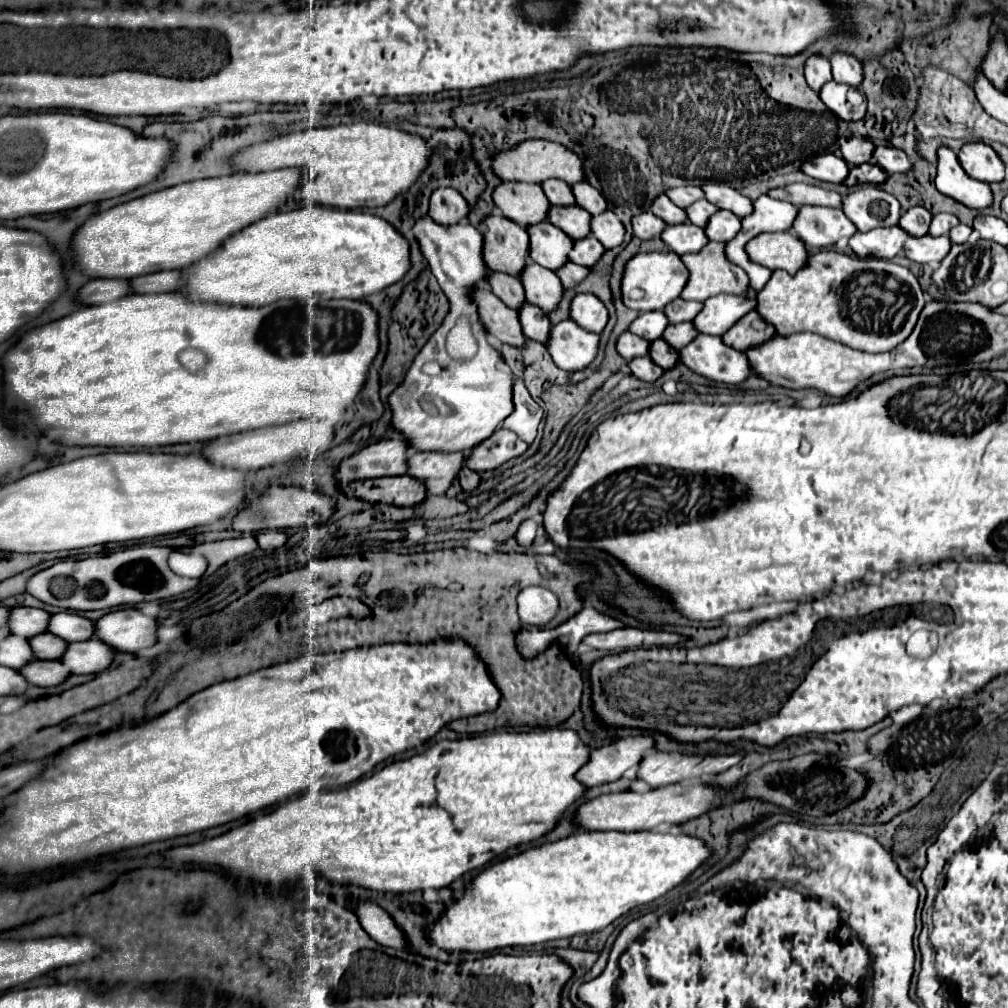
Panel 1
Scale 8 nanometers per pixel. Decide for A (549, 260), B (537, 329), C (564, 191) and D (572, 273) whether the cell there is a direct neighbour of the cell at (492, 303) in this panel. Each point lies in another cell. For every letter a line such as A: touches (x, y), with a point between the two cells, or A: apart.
A: apart
B: touches (520, 325)
C: apart
D: apart

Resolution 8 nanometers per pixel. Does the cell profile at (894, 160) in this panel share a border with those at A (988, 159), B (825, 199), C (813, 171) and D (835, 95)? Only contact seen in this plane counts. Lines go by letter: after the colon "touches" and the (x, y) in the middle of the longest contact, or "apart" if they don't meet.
A: apart
B: apart
C: apart
D: apart

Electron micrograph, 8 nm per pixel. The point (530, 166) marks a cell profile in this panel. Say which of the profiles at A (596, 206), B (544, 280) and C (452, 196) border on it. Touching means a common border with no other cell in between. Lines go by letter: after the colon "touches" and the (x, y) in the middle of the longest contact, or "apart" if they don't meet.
A: touches (577, 182)
B: apart
C: apart

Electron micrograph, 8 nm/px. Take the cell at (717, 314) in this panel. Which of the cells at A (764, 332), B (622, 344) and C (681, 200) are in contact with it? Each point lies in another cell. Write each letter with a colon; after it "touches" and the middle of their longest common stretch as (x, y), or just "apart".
A: touches (738, 321)
B: apart
C: apart

